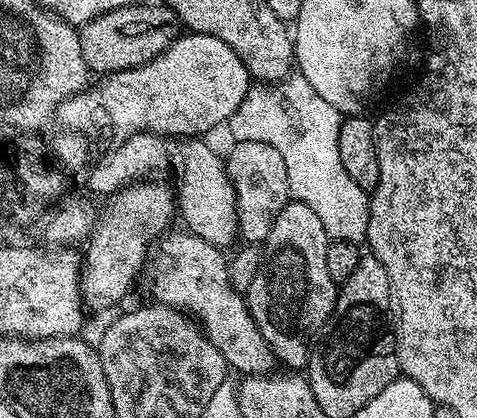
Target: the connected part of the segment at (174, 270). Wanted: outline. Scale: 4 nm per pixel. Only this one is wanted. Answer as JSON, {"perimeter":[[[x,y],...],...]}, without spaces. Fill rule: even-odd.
{"perimeter":[[[187,232],[172,233],[165,233],[159,239],[158,250],[160,246],[161,254],[157,256],[156,263],[154,263],[155,258],[151,263],[151,266],[153,265],[152,294],[156,297],[153,299],[161,306],[169,306],[172,310],[187,312],[193,319],[198,320],[204,335],[211,340],[214,348],[218,348],[218,352],[222,352],[229,367],[235,373],[237,370],[237,375],[273,373],[278,366],[276,357],[272,349],[266,344],[262,332],[258,332],[258,324],[254,324],[252,314],[248,311],[245,295],[231,286],[225,251],[193,234]]]}

